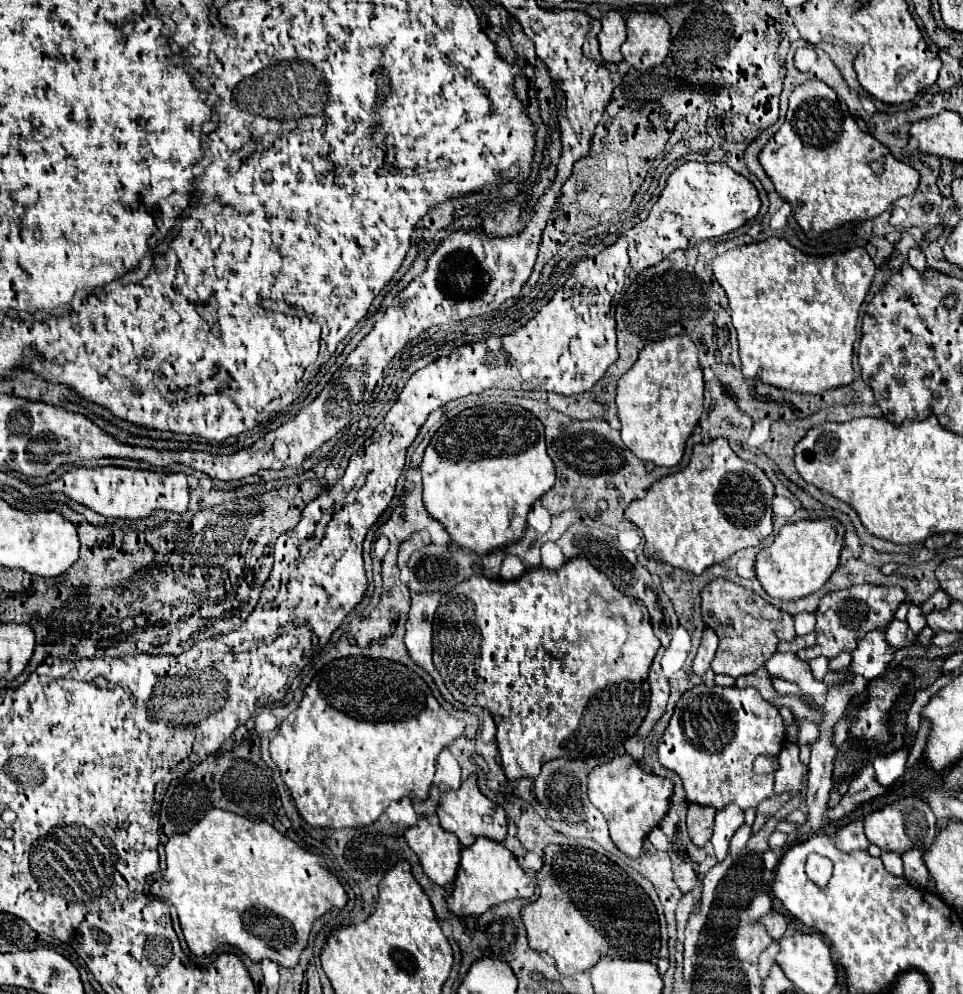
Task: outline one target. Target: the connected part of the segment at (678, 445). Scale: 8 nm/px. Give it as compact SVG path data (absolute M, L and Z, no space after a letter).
M669 336L659 342L647 342L633 368L619 378L615 402L621 420L621 440L639 460L653 462L655 466L679 464L685 440L691 436L703 412L703 372L697 360L697 346L687 336Z

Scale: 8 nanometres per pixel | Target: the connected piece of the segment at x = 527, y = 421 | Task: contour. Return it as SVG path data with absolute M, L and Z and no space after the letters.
M485 404L485 406L477 406L477 408L467 408L467 410L459 412L457 416L449 418L443 426L439 426L437 434L433 436L431 444L427 446L423 462L421 462L421 474L423 474L423 504L425 504L427 512L443 524L443 528L451 536L451 542L455 542L459 548L471 550L475 554L489 554L495 548L517 542L523 536L525 528L527 528L527 514L529 514L533 502L539 500L555 482L555 466L553 466L553 460L547 456L547 450L545 450L543 424L529 410L525 410L521 406L513 406L513 404Z

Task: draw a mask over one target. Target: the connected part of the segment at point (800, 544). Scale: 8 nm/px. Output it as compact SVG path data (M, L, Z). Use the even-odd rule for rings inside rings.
M833 518L801 520L783 526L775 540L765 546L755 558L755 574L763 590L771 598L779 600L799 600L819 590L839 566L843 532L843 526Z

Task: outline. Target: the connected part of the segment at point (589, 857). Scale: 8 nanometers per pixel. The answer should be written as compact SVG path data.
M547 846L545 864L537 872L537 884L541 888L539 898L521 910L521 918L527 928L529 946L537 952L545 952L555 958L557 970L565 976L585 972L599 962L603 956L623 960L645 960L657 962L661 948L659 918L655 904L647 892L627 874L631 870L625 860L605 848L589 850L583 846Z

